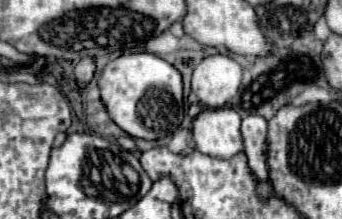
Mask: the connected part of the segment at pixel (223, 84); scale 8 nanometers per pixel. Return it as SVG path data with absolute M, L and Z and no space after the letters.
M211 55L195 67L191 89L205 107L219 109L237 93L241 75L241 65L235 59L229 55Z

